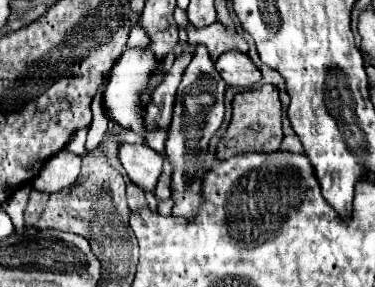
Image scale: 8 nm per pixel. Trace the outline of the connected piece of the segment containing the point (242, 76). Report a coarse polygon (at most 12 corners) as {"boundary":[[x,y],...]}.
{"boundary":[[245,52],[221,54],[215,68],[229,86],[251,88],[259,68]]}

